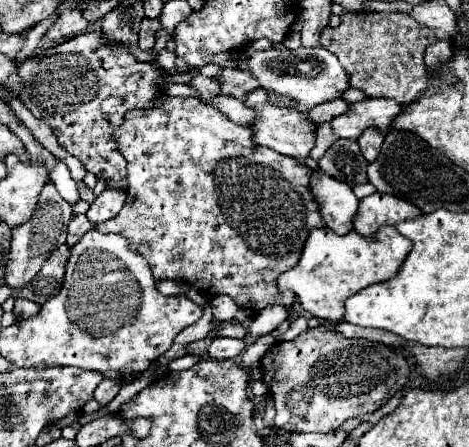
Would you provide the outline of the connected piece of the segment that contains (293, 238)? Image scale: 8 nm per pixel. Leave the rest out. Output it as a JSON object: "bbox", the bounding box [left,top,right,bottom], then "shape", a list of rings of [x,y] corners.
{"bbox":[97,97,323,309],"shape":[[[161,97],[157,101],[155,107],[151,109],[131,109],[125,113],[125,121],[121,125],[121,129],[115,131],[115,141],[117,141],[117,149],[121,151],[121,155],[127,159],[127,201],[123,205],[123,209],[111,217],[109,221],[103,221],[97,225],[97,229],[101,233],[119,233],[123,237],[127,237],[133,247],[149,261],[151,271],[155,281],[183,281],[191,287],[195,287],[197,291],[201,291],[203,295],[229,295],[239,307],[243,309],[265,309],[267,305],[273,303],[281,303],[283,307],[291,307],[293,305],[293,295],[289,293],[281,293],[277,289],[277,277],[283,271],[289,271],[293,265],[297,265],[303,243],[309,235],[309,231],[313,227],[323,227],[323,219],[317,211],[317,203],[313,201],[311,189],[309,189],[309,171],[303,165],[301,159],[291,159],[291,157],[283,157],[267,147],[259,147],[253,143],[251,139],[251,129],[243,127],[243,125],[235,125],[227,115],[219,113],[219,109],[211,107],[211,105],[203,105],[199,99],[195,97]]]}

